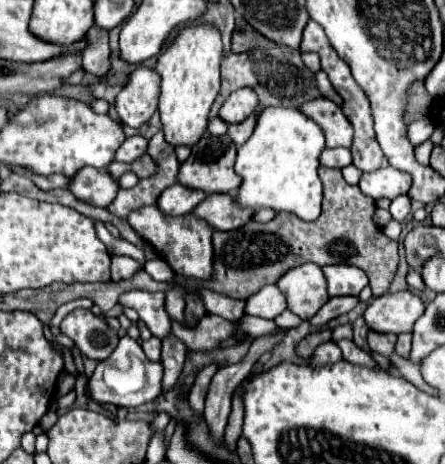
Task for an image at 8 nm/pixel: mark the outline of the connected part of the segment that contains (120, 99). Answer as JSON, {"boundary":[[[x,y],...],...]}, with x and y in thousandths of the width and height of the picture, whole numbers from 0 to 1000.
{"boundary":[[[310,144],[292,162],[288,183],[261,209],[270,261],[297,278],[315,278],[324,265],[333,265],[355,231],[355,188],[360,166],[351,166],[351,153]]]}

